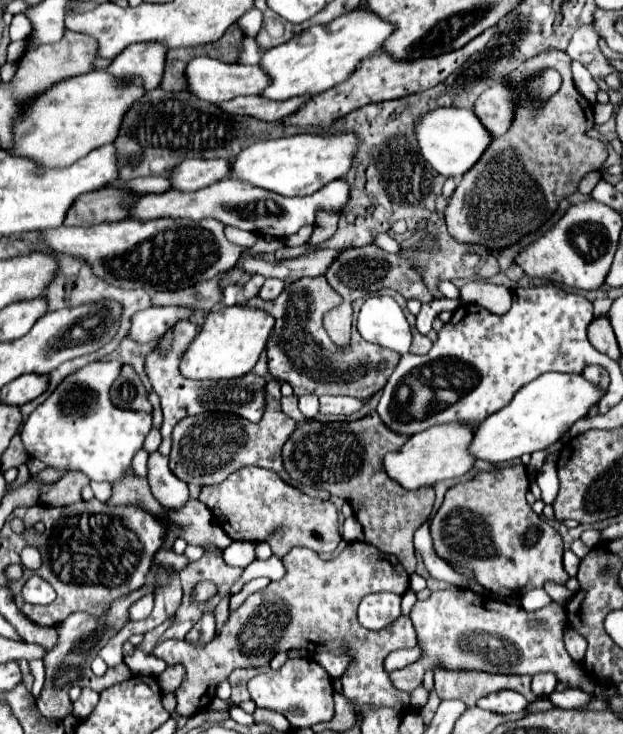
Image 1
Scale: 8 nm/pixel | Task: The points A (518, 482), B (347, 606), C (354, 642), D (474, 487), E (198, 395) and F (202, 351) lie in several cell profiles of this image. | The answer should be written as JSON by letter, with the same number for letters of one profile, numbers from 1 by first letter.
{"A":1,"B":2,"C":2,"D":1,"E":3,"F":4}

